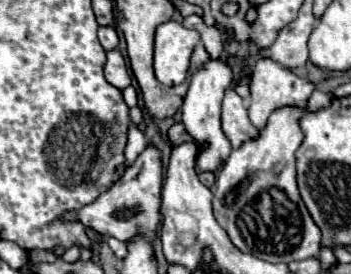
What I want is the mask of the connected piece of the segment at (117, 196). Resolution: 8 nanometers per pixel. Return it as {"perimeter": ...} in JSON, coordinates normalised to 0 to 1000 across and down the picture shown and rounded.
{"perimeter":[[[419,529],[385,595],[356,617],[350,646],[293,712],[276,719],[259,748],[242,748],[197,785],[191,799],[219,799],[242,828],[265,828],[293,865],[328,865],[350,887],[385,858],[385,843],[407,843],[430,887],[442,887],[447,850],[459,836],[459,675],[464,675],[464,595],[459,595],[459,551],[442,529]]]}

